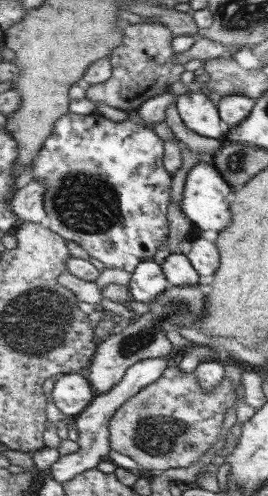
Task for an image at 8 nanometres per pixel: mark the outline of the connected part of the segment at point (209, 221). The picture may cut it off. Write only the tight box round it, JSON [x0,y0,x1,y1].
[181,160,234,233]

